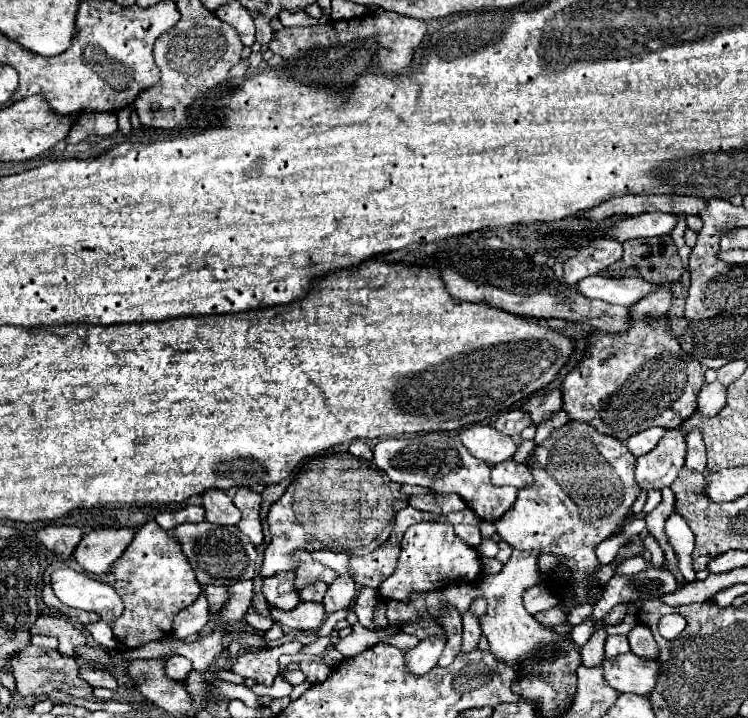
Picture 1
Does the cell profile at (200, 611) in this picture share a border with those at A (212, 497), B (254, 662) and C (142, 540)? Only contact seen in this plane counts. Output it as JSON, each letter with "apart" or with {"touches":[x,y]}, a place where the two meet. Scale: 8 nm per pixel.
{"A":"apart","B":"apart","C":{"touches":[180,611]}}

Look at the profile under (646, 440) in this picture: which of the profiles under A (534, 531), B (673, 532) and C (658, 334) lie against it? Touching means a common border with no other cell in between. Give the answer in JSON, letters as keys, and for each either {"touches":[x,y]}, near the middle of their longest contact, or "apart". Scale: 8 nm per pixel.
{"A":{"touches":[630,449]},"B":"apart","C":{"touches":[645,429]}}

